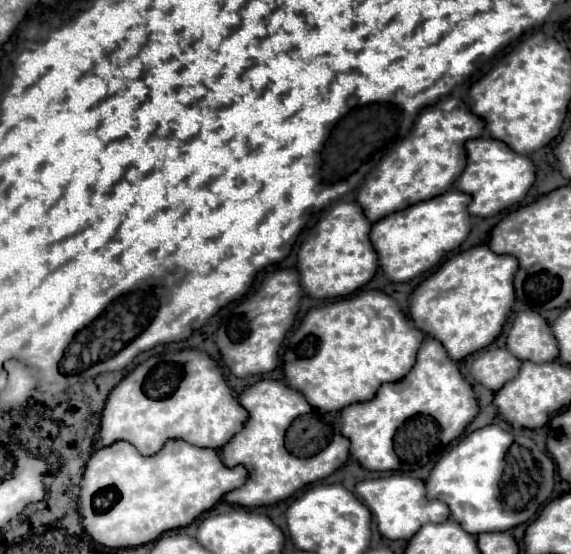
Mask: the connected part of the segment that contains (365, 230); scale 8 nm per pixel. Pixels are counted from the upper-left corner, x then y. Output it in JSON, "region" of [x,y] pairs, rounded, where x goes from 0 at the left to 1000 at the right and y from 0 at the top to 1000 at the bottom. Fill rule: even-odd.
{"region":[[[623,363],[588,366],[578,374],[522,449],[525,507],[539,532],[553,540],[606,536],[655,500],[662,457],[648,435],[648,410],[651,403],[641,395],[634,374]]]}

